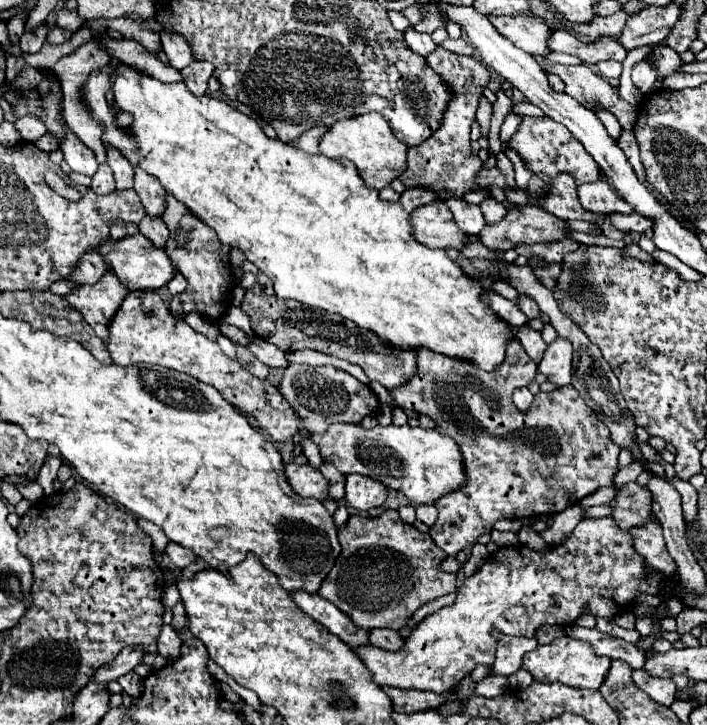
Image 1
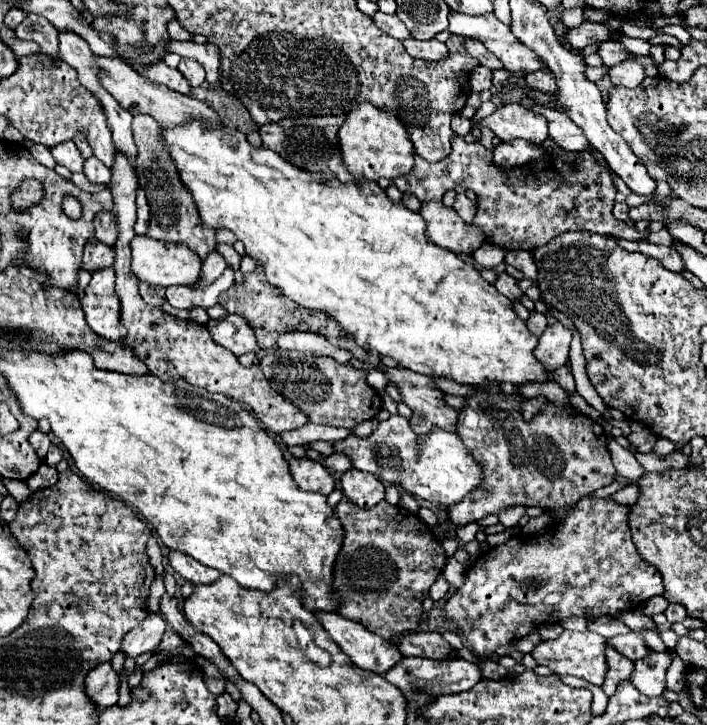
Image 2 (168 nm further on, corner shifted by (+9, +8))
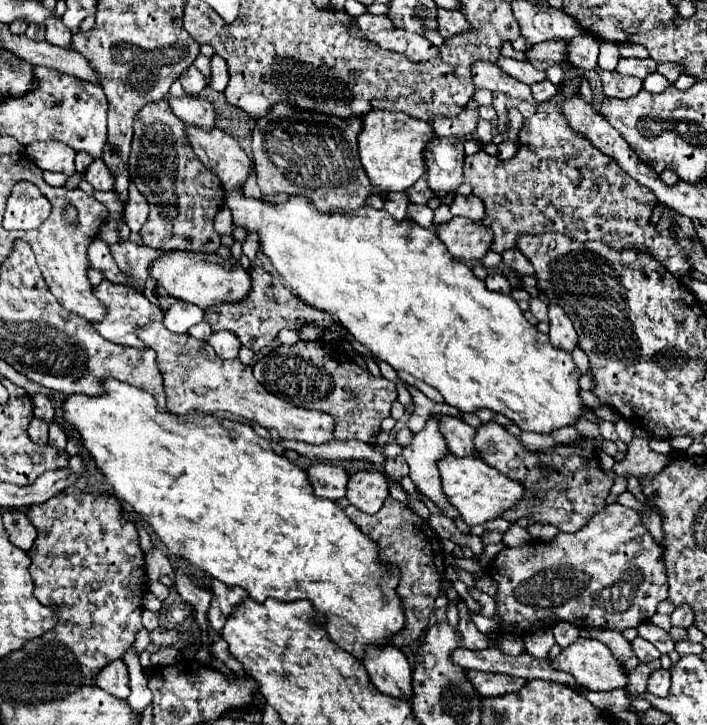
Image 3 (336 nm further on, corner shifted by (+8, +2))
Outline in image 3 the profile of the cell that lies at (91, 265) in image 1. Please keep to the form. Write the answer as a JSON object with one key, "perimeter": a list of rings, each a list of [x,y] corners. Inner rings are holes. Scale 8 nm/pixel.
{"perimeter":[[[96,238],[90,244],[90,248],[88,248],[88,262],[90,262],[90,268],[100,270],[110,282],[114,282],[114,284],[126,284],[126,276],[116,266],[116,262],[114,262],[114,258],[110,254],[108,244],[102,242],[100,238]]]}

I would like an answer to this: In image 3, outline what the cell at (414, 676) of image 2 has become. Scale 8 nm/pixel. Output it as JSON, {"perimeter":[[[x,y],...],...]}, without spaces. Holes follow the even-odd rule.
{"perimeter":[[[468,670],[466,672],[468,680],[474,682],[478,694],[482,696],[502,696],[508,692],[516,692],[522,688],[522,684],[526,684],[526,680],[522,678],[512,678],[508,674],[486,674],[486,672],[476,672],[476,670]]]}

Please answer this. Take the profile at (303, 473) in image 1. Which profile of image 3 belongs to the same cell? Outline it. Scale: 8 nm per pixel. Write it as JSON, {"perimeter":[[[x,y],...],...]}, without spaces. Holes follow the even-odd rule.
{"perimeter":[[[314,462],[308,470],[308,480],[314,490],[314,496],[338,500],[346,494],[348,474],[342,466],[336,466],[332,462]]]}

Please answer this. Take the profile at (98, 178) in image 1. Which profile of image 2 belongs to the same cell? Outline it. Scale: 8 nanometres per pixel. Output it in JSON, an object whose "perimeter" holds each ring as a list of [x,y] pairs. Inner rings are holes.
{"perimeter":[[[87,158],[85,160],[85,168],[83,168],[83,174],[87,176],[89,182],[93,184],[109,184],[109,178],[111,178],[111,170],[97,158]]]}

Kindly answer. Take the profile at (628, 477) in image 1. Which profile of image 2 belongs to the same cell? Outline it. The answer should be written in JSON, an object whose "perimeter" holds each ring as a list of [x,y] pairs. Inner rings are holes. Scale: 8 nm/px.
{"perimeter":[[[609,440],[609,450],[611,450],[611,456],[613,456],[613,464],[615,464],[617,474],[625,476],[631,482],[637,482],[645,474],[643,466],[635,460],[635,456],[629,450],[621,448],[615,440]]]}

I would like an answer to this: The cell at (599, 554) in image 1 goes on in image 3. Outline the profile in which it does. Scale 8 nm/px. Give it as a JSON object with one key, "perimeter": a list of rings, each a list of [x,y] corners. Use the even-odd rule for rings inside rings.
{"perimeter":[[[606,504],[586,528],[578,532],[560,532],[550,542],[528,542],[520,548],[502,548],[490,566],[490,576],[496,580],[496,618],[494,622],[500,630],[518,628],[524,632],[534,632],[542,626],[550,628],[556,622],[584,624],[588,628],[610,628],[622,632],[626,628],[636,628],[654,616],[658,602],[668,598],[668,580],[662,562],[662,548],[650,536],[640,520],[640,514],[622,504]]]}

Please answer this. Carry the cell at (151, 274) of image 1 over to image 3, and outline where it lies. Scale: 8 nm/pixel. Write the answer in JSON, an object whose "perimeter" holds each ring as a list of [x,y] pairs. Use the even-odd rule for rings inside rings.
{"perimeter":[[[188,250],[164,252],[150,264],[148,274],[156,280],[156,286],[164,288],[170,296],[196,304],[202,310],[218,302],[242,300],[250,290],[248,270],[244,270],[240,264],[234,264],[232,260],[222,260],[218,254],[198,254]]]}

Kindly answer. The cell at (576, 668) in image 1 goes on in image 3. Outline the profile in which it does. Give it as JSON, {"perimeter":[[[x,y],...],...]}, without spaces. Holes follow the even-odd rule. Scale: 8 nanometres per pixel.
{"perimeter":[[[578,638],[568,648],[562,648],[560,656],[552,658],[550,664],[556,670],[564,670],[570,676],[574,676],[576,684],[584,686],[586,690],[608,692],[608,690],[614,690],[614,688],[624,688],[628,684],[628,674],[622,670],[620,662],[612,656],[610,648],[604,646],[600,640],[594,640],[594,638]]]}

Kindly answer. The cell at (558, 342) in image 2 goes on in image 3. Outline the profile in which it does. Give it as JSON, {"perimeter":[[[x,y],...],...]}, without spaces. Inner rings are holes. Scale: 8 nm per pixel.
{"perimeter":[[[550,304],[550,342],[554,348],[560,348],[564,352],[572,352],[578,344],[576,330],[570,322],[570,318],[564,314],[564,310],[556,304]]]}

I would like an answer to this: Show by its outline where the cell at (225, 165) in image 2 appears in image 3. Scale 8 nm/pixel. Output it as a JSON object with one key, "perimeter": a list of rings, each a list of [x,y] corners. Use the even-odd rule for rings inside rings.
{"perimeter":[[[234,188],[230,190],[230,210],[232,210],[232,220],[236,228],[244,228],[246,234],[258,234],[260,240],[260,250],[270,258],[270,262],[274,264],[276,272],[280,274],[280,278],[286,282],[286,286],[308,306],[324,310],[334,314],[340,324],[356,338],[356,342],[360,342],[362,346],[366,346],[376,358],[388,362],[394,370],[404,370],[408,374],[412,374],[414,378],[426,382],[428,386],[436,388],[444,400],[450,406],[460,408],[462,412],[472,414],[478,408],[490,408],[496,410],[504,416],[508,416],[510,420],[514,420],[522,430],[530,430],[530,432],[542,432],[548,434],[554,428],[566,426],[566,424],[574,424],[582,414],[580,408],[584,406],[584,402],[578,396],[578,378],[580,372],[576,370],[572,356],[554,348],[548,340],[548,334],[542,334],[540,330],[536,330],[536,326],[532,326],[520,312],[516,300],[512,300],[506,294],[500,292],[492,292],[486,288],[486,284],[482,280],[478,280],[472,272],[472,268],[468,268],[464,262],[458,262],[450,256],[450,252],[446,250],[446,246],[442,246],[442,242],[438,240],[434,230],[426,230],[420,224],[416,224],[416,220],[404,218],[400,222],[396,222],[392,218],[392,214],[388,210],[376,210],[368,204],[358,208],[358,216],[348,216],[348,214],[332,214],[332,212],[318,212],[310,200],[302,198],[302,196],[290,196],[288,202],[284,204],[266,204],[258,198],[246,198],[244,196],[244,188]]]}

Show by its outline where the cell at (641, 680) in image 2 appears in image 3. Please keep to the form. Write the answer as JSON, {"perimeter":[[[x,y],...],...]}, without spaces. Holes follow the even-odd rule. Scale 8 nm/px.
{"perimeter":[[[658,668],[650,674],[648,680],[648,692],[654,696],[666,696],[670,690],[670,670]]]}

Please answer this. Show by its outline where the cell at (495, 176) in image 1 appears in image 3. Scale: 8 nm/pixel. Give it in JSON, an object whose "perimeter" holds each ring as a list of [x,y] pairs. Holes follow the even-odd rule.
{"perimeter":[[[506,140],[506,142],[502,142],[502,144],[498,146],[498,156],[500,156],[500,160],[510,160],[516,152],[518,152],[518,144],[516,144],[516,142]]]}

